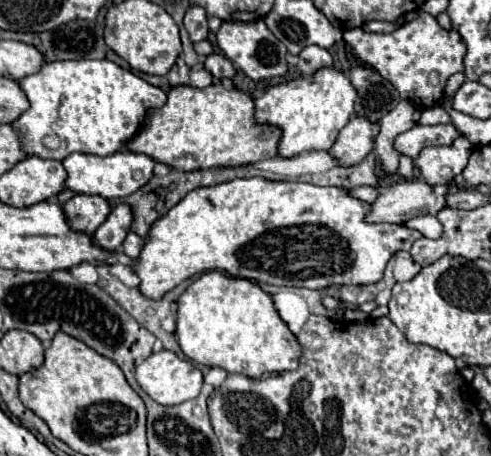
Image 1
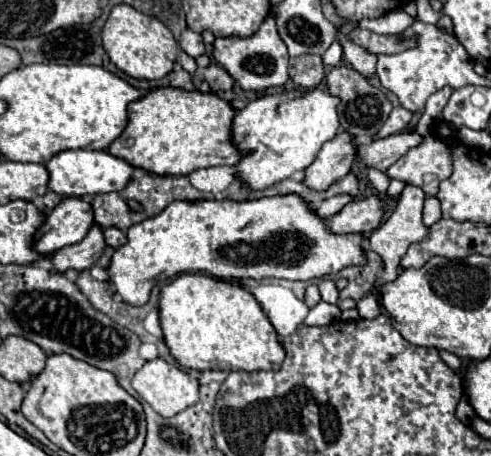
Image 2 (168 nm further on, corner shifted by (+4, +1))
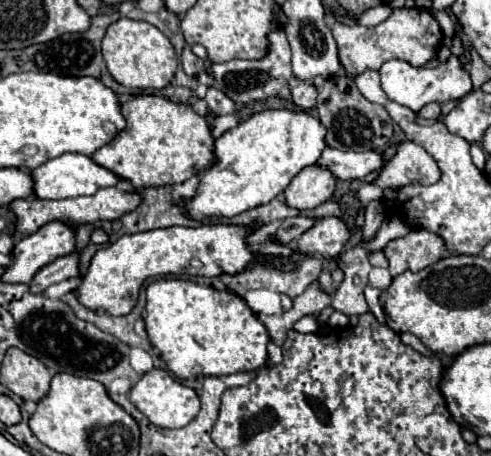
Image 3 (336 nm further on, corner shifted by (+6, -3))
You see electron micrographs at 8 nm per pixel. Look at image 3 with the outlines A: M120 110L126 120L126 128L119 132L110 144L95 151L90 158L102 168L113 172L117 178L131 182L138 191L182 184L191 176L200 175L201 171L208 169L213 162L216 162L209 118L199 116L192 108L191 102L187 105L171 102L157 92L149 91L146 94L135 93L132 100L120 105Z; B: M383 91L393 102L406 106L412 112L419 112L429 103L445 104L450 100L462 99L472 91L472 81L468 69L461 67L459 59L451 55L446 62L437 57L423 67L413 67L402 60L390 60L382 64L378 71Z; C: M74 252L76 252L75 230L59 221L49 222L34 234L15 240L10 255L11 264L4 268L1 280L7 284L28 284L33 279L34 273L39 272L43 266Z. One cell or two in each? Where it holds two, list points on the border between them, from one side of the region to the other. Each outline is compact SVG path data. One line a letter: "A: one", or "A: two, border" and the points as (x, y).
A: one
B: one
C: one

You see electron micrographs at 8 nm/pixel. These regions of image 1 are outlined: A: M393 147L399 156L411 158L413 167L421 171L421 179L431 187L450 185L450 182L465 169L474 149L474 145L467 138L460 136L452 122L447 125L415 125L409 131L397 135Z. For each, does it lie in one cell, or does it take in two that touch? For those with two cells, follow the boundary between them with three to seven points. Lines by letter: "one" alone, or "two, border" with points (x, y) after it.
A: two, border (459, 136), (449, 144), (425, 146), (412, 160)

